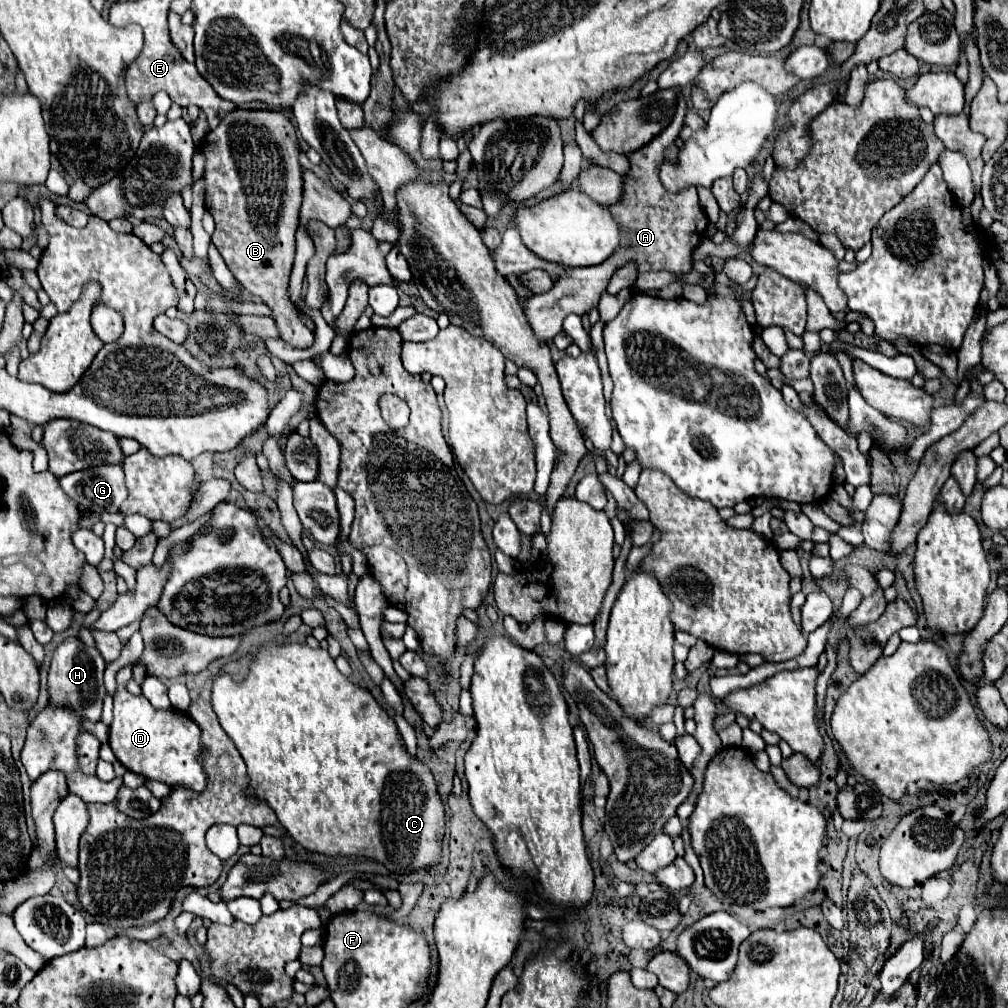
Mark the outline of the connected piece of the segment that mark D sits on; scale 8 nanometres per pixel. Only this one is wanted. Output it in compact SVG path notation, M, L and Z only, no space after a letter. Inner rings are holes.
M132 665L122 667L116 673L114 693L114 719L110 723L110 747L116 759L128 769L146 779L162 781L170 787L186 787L194 793L206 789L206 771L200 763L202 755L202 731L200 727L178 709L154 709L146 697L134 697L126 691L126 683L132 677Z

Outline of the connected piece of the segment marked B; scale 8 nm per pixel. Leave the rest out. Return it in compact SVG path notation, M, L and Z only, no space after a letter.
M234 109L220 125L202 139L200 151L206 157L204 183L206 183L206 209L216 221L212 243L218 247L232 275L256 297L260 297L270 309L278 325L280 339L292 347L306 349L314 343L312 331L302 323L298 307L288 297L288 279L294 263L294 233L298 229L298 213L304 191L304 169L298 161L300 143L296 129L282 111L268 109Z

